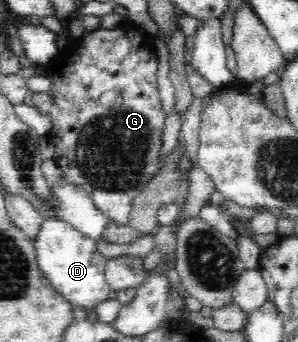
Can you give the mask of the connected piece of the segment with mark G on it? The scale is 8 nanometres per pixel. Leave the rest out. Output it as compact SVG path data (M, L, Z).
M97 29L58 53L45 67L44 75L50 80L48 91L29 91L25 97L25 103L50 122L46 136L50 143L54 143L54 160L60 165L62 177L85 191L97 211L120 226L128 223L134 197L146 187L161 165L160 148L166 114L159 96L158 66L152 50L152 39L139 35L136 29Z

